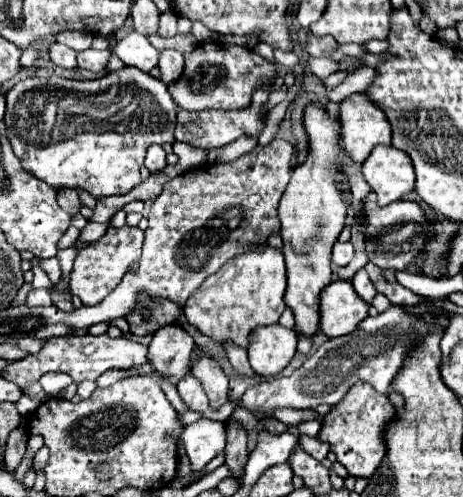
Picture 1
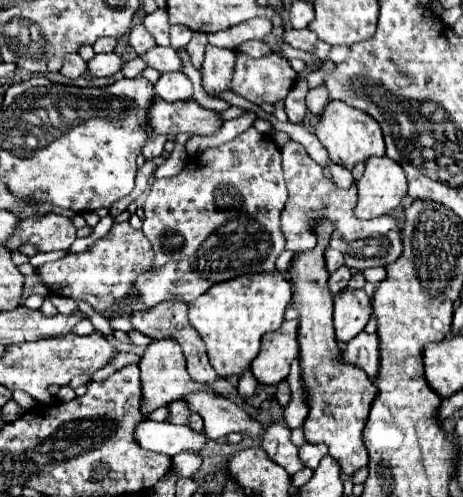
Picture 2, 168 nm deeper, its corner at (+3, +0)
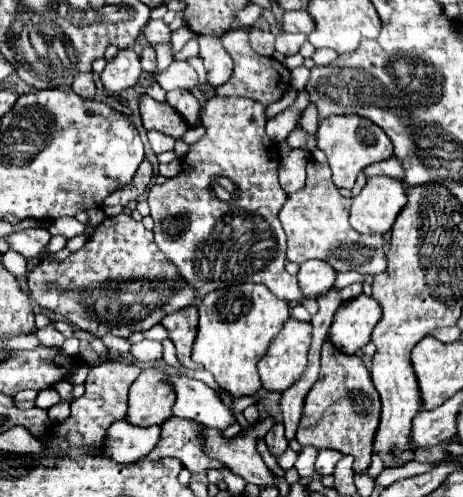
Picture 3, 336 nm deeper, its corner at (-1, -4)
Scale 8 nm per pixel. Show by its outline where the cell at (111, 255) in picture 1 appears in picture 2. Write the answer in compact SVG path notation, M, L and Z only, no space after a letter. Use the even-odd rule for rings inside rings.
M115 223L111 231L99 239L89 251L79 255L65 255L59 261L45 263L39 267L43 283L55 295L65 295L73 299L87 301L93 309L105 311L119 305L127 293L131 293L131 283L151 267L153 249L143 231L133 229L129 223Z

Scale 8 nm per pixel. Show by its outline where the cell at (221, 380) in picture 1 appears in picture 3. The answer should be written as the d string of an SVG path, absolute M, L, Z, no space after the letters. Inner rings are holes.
M187 307L177 313L167 315L161 325L169 331L169 339L173 341L177 349L179 363L187 369L203 369L201 365L193 363L191 359L191 347L197 335L197 307Z

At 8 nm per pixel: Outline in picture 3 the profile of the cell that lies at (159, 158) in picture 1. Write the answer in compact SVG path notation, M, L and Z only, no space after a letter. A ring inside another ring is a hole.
M149 131L149 143L153 147L155 153L163 153L163 151L173 151L173 145L175 145L175 139L165 135L165 133L159 133L159 131Z

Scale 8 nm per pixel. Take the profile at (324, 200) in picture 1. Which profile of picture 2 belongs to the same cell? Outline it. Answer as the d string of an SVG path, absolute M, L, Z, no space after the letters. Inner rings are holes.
M321 219L313 225L315 237L319 239L317 247L311 251L303 251L303 253L295 253L287 273L291 275L289 283L293 289L293 303L291 307L299 313L299 359L301 359L301 375L303 375L303 383L305 383L305 391L309 393L309 417L303 425L305 429L305 439L309 443L325 443L329 447L329 455L341 465L343 473L353 475L355 471L363 469L369 465L369 455L363 443L363 427L367 423L369 417L369 409L371 403L375 401L375 393L377 387L373 385L371 379L367 379L367 375L363 375L363 371L359 371L359 367L351 367L349 363L339 363L337 355L339 355L339 347L333 335L333 295L329 293L327 287L327 279L329 279L329 271L327 267L323 267L323 253L327 249L327 241L331 239L331 231L335 227L331 227L329 219Z

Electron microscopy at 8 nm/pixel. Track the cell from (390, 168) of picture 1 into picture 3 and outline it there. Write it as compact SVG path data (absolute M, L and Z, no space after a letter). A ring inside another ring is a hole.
M369 177L363 191L353 197L349 223L365 235L391 231L399 211L407 203L405 185L391 177Z

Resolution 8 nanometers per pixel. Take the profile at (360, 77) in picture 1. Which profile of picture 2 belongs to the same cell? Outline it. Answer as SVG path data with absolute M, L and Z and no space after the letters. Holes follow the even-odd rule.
M323 85L315 87L307 95L307 109L311 113L322 113L329 103L329 93Z

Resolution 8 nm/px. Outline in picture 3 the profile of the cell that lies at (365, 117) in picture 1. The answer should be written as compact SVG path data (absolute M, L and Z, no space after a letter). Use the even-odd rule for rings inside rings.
M331 115L323 119L317 131L317 147L327 155L327 163L333 171L333 183L339 189L353 189L359 171L367 165L393 157L393 147L387 135L375 123L359 115Z

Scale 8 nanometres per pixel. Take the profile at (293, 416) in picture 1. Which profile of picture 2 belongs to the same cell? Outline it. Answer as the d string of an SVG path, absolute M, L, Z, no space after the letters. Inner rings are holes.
M155 339L147 345L141 361L139 361L139 369L141 369L141 385L143 385L143 415L147 417L151 411L155 411L157 407L163 407L171 401L183 399L183 395L189 395L191 391L211 391L213 395L217 395L209 385L199 385L195 383L185 369L185 359L183 359L183 349L179 347L179 343L175 343L175 339Z

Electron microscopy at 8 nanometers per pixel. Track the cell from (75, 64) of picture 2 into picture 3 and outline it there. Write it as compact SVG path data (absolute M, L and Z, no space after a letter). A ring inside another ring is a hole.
M79 73L75 77L75 83L71 87L81 99L93 99L95 97L95 81L93 81L93 75L91 73Z

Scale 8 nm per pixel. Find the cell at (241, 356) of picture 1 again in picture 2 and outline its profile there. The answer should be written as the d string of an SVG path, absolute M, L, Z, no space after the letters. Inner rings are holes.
M243 371L243 375L239 375L239 385L237 385L237 391L241 397L251 397L255 393L255 387L257 387L257 381L255 377L251 375L251 371Z

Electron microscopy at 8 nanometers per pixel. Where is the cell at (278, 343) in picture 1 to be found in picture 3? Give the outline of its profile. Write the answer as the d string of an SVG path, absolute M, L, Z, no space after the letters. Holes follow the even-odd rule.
M289 317L287 323L283 323L283 329L279 331L279 335L275 335L275 339L269 343L263 359L259 361L259 375L261 375L263 389L277 391L277 393L289 389L303 375L307 367L309 345L311 345L311 323Z

